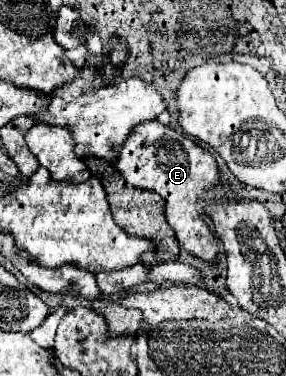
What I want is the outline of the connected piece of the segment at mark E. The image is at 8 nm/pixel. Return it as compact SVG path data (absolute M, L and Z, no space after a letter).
M153 119L135 127L131 139L127 139L117 159L117 169L123 175L123 179L133 187L151 189L163 195L165 219L173 227L179 245L193 257L201 259L205 265L217 265L217 239L211 227L207 225L207 217L197 207L201 197L219 183L217 163L205 147Z

